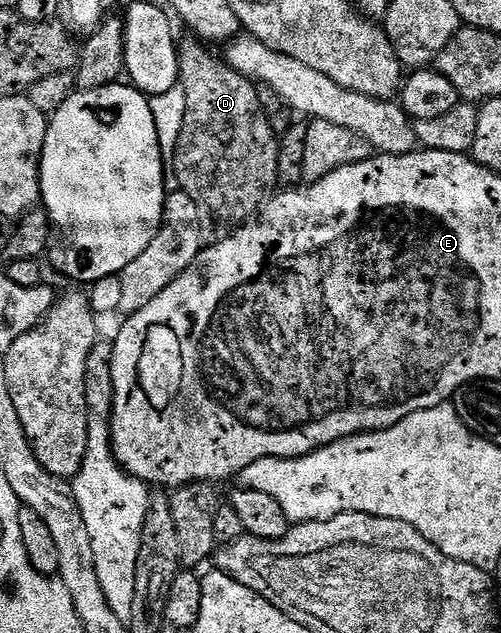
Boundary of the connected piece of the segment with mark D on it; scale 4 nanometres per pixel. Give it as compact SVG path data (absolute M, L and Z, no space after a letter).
M191 35L179 41L180 78L178 86L186 94L186 122L178 138L170 168L176 171L179 191L203 206L213 221L240 226L253 219L278 188L278 134L266 122L257 85L238 74L219 55L208 53L209 45Z

